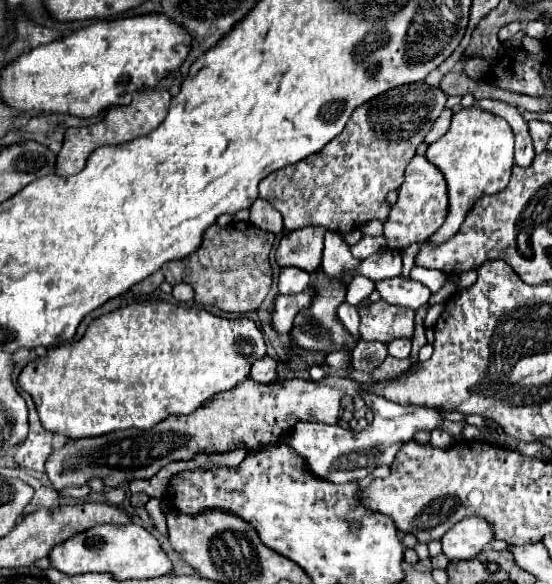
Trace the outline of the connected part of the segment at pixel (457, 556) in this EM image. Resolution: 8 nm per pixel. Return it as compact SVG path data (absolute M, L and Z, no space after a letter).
M472 515L456 523L442 537L442 549L450 561L464 561L476 557L492 539L492 525L486 519Z

